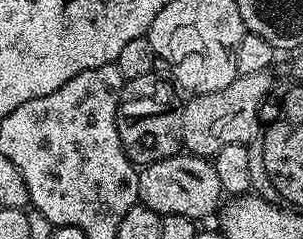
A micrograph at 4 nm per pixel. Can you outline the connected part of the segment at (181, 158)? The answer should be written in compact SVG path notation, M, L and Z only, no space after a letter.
M182 153L163 161L146 163L138 170L137 176L140 206L151 209L156 215L178 215L202 221L213 210L213 214L218 210L223 199L219 176L215 173L212 162L200 155Z

